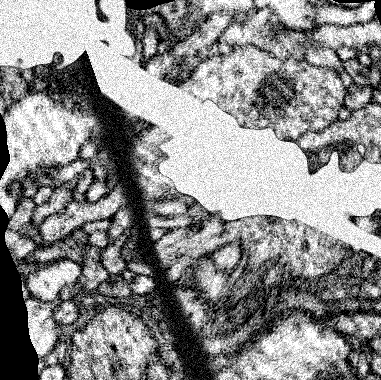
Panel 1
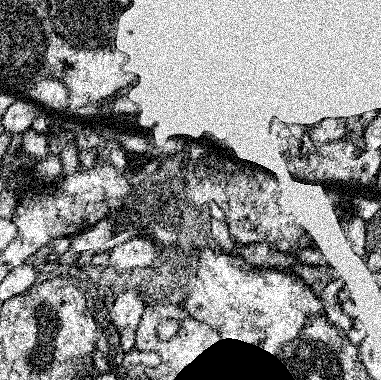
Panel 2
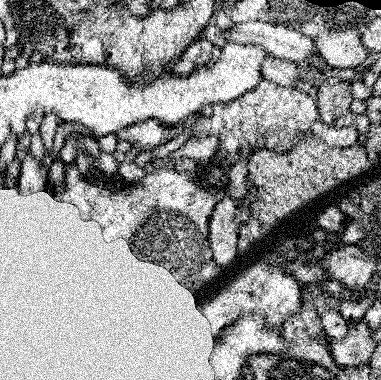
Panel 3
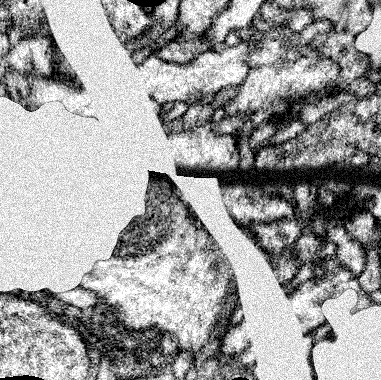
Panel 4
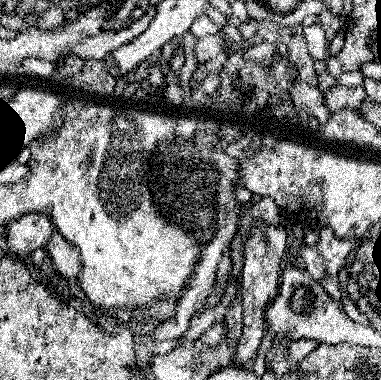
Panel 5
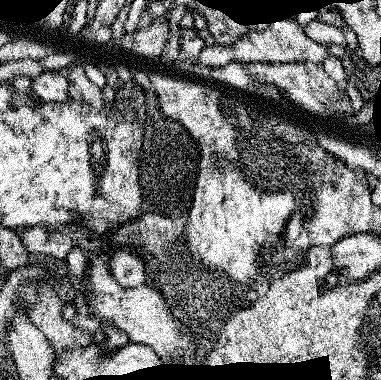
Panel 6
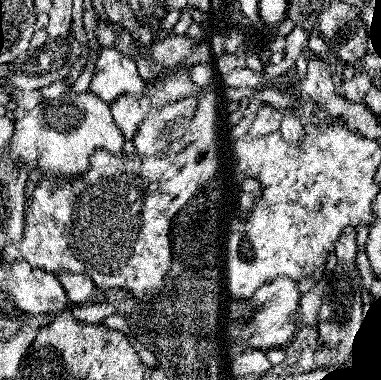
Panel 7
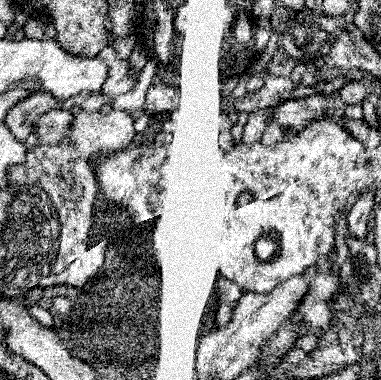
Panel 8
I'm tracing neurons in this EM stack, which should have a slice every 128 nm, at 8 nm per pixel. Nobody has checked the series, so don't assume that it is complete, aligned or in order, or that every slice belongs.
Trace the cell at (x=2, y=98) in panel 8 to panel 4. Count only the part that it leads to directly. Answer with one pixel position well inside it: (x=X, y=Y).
(x=241, y=11)

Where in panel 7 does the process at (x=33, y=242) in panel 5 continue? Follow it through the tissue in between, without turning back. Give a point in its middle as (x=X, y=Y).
(x=41, y=292)

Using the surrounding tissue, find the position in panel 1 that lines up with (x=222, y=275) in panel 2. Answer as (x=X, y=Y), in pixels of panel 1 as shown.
(x=217, y=326)

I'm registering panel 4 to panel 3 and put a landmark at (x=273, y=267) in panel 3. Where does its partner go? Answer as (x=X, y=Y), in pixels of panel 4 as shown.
(x=306, y=250)

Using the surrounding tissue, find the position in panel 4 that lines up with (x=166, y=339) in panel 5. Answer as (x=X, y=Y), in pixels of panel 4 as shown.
(x=170, y=358)

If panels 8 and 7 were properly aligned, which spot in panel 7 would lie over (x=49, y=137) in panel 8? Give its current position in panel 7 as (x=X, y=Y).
(x=154, y=138)

